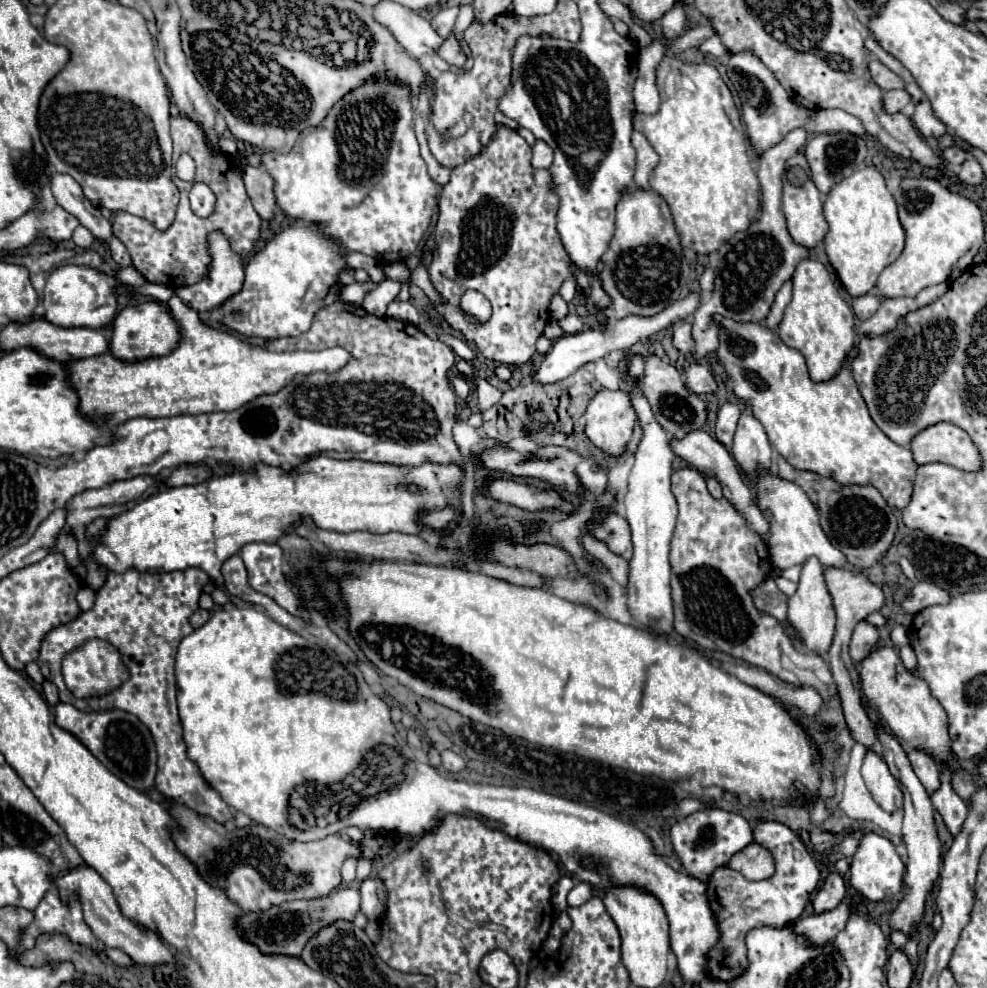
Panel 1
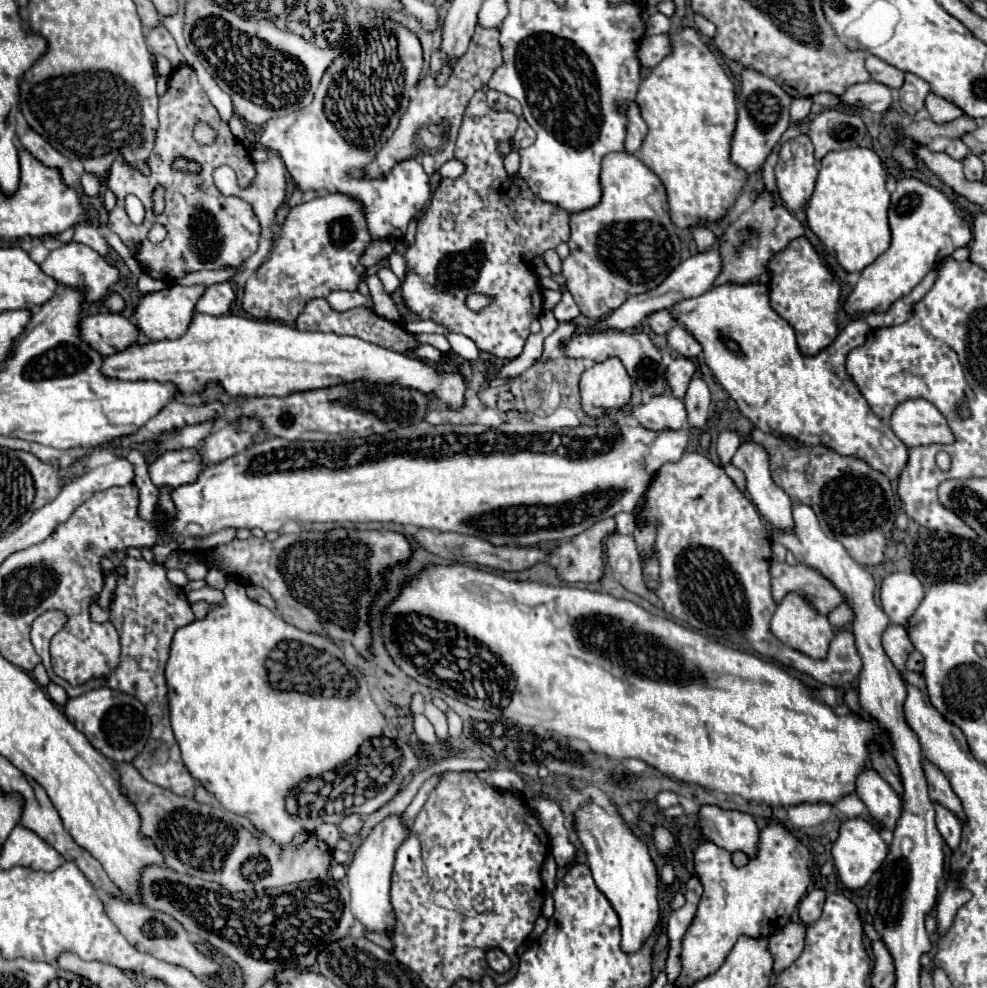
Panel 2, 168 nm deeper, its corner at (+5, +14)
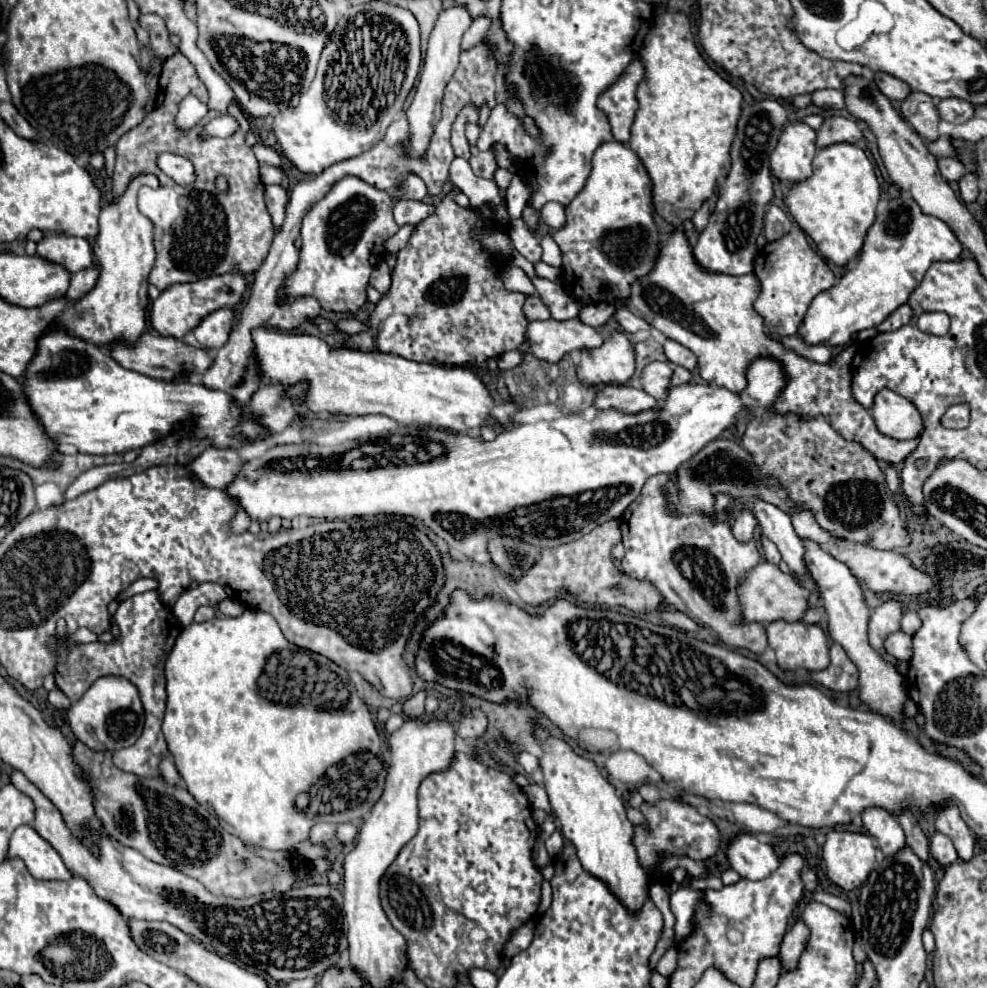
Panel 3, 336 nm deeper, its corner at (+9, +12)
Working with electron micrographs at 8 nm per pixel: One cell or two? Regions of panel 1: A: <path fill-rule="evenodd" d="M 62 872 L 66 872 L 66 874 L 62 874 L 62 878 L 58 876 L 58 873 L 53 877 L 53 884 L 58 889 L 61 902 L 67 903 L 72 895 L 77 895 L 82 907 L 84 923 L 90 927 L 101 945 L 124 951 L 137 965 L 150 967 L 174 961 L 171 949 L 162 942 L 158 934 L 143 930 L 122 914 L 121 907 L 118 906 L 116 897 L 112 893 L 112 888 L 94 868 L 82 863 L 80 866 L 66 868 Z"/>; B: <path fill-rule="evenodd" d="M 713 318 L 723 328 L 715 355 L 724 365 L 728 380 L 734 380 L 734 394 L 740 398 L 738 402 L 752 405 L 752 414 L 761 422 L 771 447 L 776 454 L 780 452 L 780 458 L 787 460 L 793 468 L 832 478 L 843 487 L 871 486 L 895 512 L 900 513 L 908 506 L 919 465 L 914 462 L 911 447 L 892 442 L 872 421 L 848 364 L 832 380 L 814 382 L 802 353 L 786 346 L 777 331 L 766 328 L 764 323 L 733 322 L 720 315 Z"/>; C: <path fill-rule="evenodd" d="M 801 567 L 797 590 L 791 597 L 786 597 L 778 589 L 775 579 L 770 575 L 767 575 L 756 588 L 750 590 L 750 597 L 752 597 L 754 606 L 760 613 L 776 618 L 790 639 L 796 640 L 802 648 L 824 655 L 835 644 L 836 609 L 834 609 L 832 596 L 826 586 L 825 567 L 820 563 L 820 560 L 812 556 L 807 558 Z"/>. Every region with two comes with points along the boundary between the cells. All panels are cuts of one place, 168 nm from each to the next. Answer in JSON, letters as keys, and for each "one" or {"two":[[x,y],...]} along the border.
{"A":"one","B":"one","C":{"two":[[788,597],[786,603],[787,621],[794,628],[796,639]]}}

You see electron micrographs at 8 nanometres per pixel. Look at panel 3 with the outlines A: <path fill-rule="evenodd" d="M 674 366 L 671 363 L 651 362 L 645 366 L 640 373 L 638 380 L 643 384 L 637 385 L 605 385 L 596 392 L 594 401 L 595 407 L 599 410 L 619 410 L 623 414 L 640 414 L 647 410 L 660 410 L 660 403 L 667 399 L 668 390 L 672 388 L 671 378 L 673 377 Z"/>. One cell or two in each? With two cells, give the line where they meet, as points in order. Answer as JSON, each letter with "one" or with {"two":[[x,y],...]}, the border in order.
{"A":{"two":[[640,387],[650,394],[660,402]]}}

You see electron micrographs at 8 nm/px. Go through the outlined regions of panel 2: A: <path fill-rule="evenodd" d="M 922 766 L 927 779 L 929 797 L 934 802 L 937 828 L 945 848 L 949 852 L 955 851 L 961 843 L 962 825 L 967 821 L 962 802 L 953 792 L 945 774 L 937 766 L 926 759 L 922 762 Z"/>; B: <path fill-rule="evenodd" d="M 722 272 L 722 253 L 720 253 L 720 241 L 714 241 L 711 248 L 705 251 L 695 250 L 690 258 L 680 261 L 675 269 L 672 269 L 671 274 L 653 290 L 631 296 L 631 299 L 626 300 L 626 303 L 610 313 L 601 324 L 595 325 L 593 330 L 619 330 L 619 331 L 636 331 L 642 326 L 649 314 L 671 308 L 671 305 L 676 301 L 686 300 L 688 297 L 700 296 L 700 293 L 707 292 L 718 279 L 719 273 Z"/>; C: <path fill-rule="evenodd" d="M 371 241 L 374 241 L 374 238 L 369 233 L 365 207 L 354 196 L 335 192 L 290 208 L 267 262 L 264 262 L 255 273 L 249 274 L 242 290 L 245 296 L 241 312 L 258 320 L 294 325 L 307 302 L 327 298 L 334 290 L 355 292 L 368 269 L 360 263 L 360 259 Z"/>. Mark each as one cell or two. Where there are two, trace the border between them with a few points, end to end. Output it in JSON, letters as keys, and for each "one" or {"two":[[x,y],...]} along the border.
{"A":{"two":[[934,803],[938,803],[949,810],[961,825]]},"B":"one","C":"one"}

